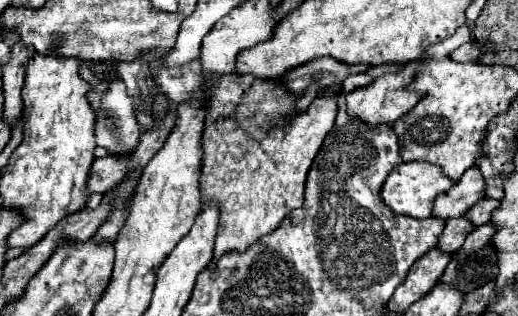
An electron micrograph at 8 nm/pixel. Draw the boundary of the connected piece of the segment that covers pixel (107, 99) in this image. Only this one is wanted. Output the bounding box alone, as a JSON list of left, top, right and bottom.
[95,77,141,155]

